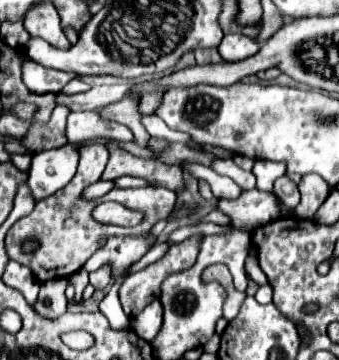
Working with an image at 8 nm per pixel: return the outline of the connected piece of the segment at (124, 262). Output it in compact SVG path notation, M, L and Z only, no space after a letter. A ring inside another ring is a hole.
M141 234L141 236L123 236L123 238L109 238L107 244L97 250L89 260L81 268L87 272L97 270L102 267L105 262L111 262L113 264L113 276L121 276L133 262L137 262L147 250L149 246L153 244L153 240L147 236L147 234Z

